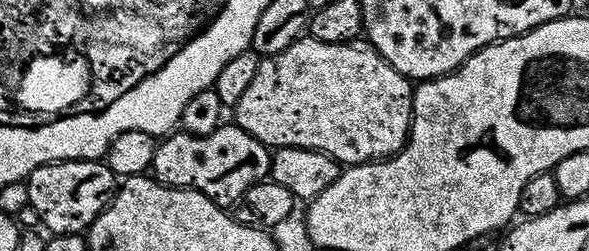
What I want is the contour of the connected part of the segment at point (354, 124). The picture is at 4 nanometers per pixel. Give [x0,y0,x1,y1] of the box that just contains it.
[232,36,414,166]

